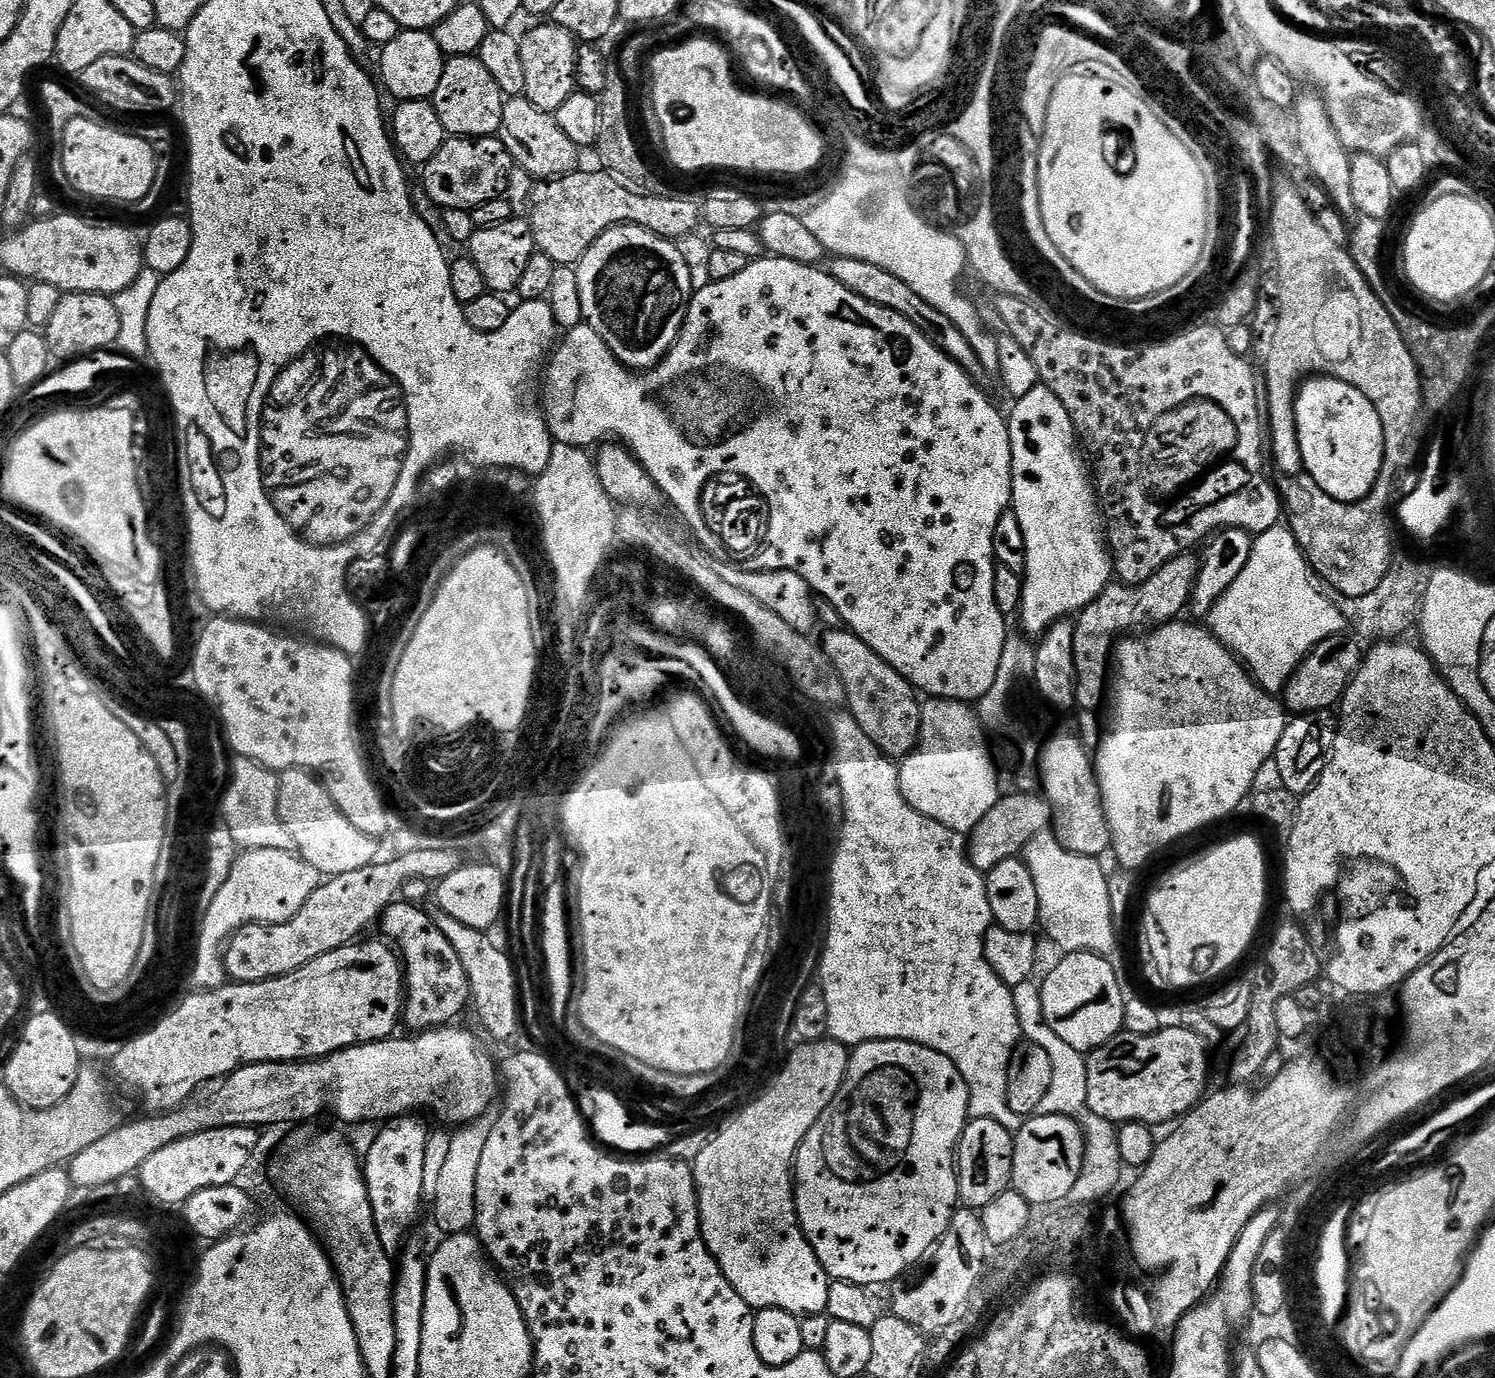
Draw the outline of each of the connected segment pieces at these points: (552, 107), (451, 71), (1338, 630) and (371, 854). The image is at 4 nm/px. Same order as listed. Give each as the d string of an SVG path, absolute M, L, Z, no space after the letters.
M540 22L537 28L529 30L525 36L519 37L520 53L522 54L522 71L526 74L526 86L523 95L534 106L538 106L538 110L543 112L551 112L555 114L558 106L562 106L562 102L570 96L572 92L577 91L576 86L576 50L578 40L565 29L560 28L553 22Z
M454 56L445 59L442 82L432 96L438 119L452 138L492 138L502 126L502 110L506 97L498 82L490 78L490 70L476 56Z
M1287 526L1271 528L1253 539L1250 562L1246 562L1242 574L1234 578L1230 590L1226 590L1222 598L1218 598L1218 602L1206 617L1211 632L1242 661L1244 667L1252 673L1253 680L1266 692L1283 693L1288 686L1288 680L1296 673L1304 659L1323 640L1339 636L1345 631L1346 621L1339 603L1331 604L1312 585L1311 579L1313 580L1313 577L1310 575L1308 561L1300 551L1300 544L1294 538L1292 529Z
M288 768L279 775L279 816L301 858L323 877L360 870L377 861L377 839L362 833L342 814L323 783L307 769Z

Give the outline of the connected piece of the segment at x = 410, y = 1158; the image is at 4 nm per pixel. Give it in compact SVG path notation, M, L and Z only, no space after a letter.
M415 1115L401 1116L389 1123L372 1140L368 1153L362 1156L362 1171L366 1190L370 1198L370 1210L374 1210L374 1230L378 1230L378 1242L382 1242L382 1250L393 1258L401 1255L405 1247L404 1235L416 1224L416 1214L424 1200L424 1183L422 1182L422 1165L426 1162L426 1142L429 1129Z

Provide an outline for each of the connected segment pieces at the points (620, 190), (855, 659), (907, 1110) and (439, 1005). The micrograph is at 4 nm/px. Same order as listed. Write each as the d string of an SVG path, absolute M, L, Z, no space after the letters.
M577 170L567 176L558 176L551 180L540 180L533 187L531 193L530 223L532 233L536 239L539 252L546 254L556 265L579 264L581 258L594 246L594 242L606 230L617 228L619 224L637 224L662 238L673 242L683 241L683 236L688 236L696 227L702 224L702 208L688 196L673 194L666 198L643 196L638 191L628 187L623 180L612 175L607 170L600 172L583 172Z
M847 630L828 632L824 640L822 639L822 647L826 658L830 658L834 670L842 678L847 711L856 719L858 726L862 726L866 738L870 738L870 742L874 742L874 746L878 746L878 750L889 760L903 761L904 757L910 755L920 742L922 700L912 683L902 678L902 674L898 674L898 670L894 670L894 666L886 663L881 656L874 654L874 650L870 650L870 646L866 646L866 642L862 642L862 638L858 638L853 632Z
M867 1040L851 1049L848 1069L844 1075L838 1094L822 1110L818 1122L806 1134L796 1151L794 1161L794 1191L796 1194L796 1213L805 1238L810 1242L818 1262L827 1270L832 1280L845 1280L865 1286L872 1284L891 1285L892 1281L903 1276L910 1268L915 1268L925 1254L943 1238L952 1213L958 1204L956 1190L956 1154L964 1125L968 1123L968 1087L958 1074L954 1062L926 1046L918 1046L905 1040Z
M393 902L378 921L383 935L394 942L404 965L404 1011L403 1023L412 1027L413 1033L427 1032L430 1028L451 1025L460 1016L464 1004L469 1003L470 993L466 970L458 962L458 953L438 926L434 926L431 915L423 907L407 902Z

